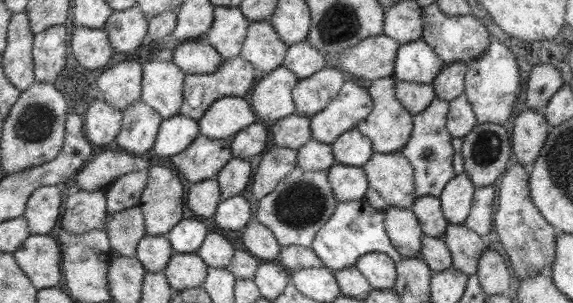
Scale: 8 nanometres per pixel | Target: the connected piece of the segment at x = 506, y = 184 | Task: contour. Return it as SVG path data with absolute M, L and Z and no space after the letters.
M515 163L504 172L503 179L501 179L501 183L499 183L497 211L495 211L495 215L493 215L492 227L493 230L495 229L499 243L501 243L505 250L505 255L509 258L509 263L511 263L515 277L519 280L533 273L539 273L546 265L552 265L555 255L554 239L557 233L551 225L543 220L543 217L541 217L533 203L531 203L528 191L528 168Z

